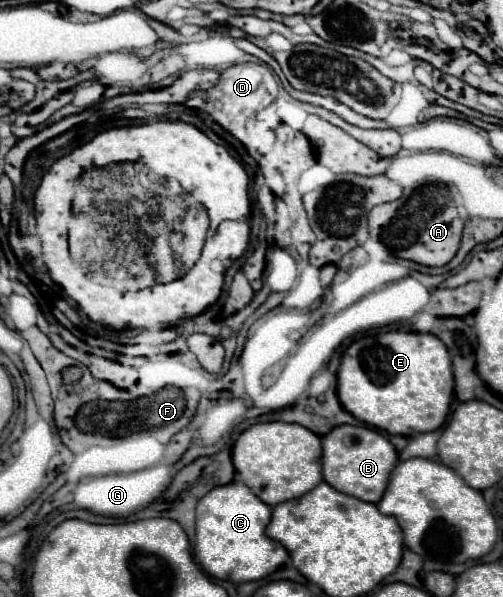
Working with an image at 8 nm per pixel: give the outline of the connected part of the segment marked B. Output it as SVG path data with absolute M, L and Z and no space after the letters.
M338 425L322 437L322 447L324 481L328 485L368 503L382 499L390 473L398 463L398 451L380 431L364 425Z

